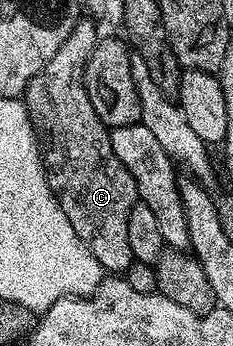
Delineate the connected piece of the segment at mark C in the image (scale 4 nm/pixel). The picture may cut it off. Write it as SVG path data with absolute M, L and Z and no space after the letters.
M87 20L77 22L76 27L68 31L62 48L58 48L58 52L54 52L54 56L46 63L40 74L30 80L30 84L22 95L22 101L28 107L28 117L33 123L38 124L42 131L44 141L42 157L54 196L61 202L67 219L85 242L85 246L93 252L102 270L109 275L120 276L125 273L123 270L134 266L134 259L130 252L130 239L126 236L126 219L130 216L130 208L137 202L138 195L134 176L130 176L130 172L126 172L118 156L114 156L109 127L104 126L102 120L98 120L98 112L94 112L94 104L90 104L90 96L84 87L84 69L90 52L98 41L94 24L96 22L88 21L90 22Z

